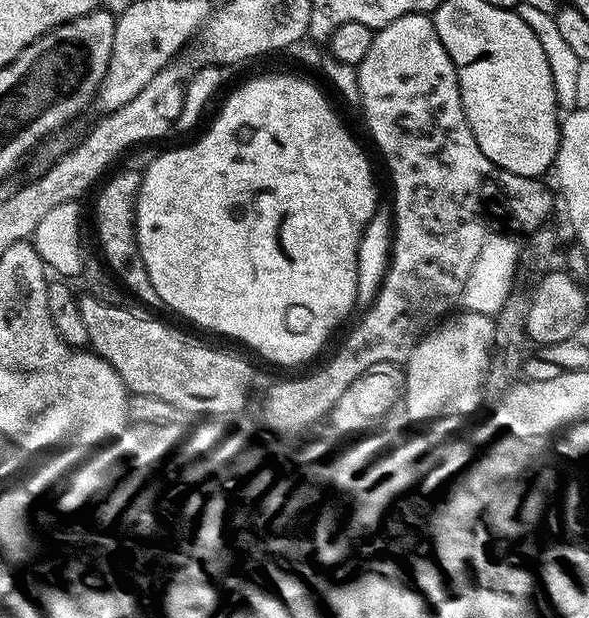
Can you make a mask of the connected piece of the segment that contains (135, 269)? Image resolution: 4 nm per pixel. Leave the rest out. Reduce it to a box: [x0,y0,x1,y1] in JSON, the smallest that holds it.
[97,169,161,310]

